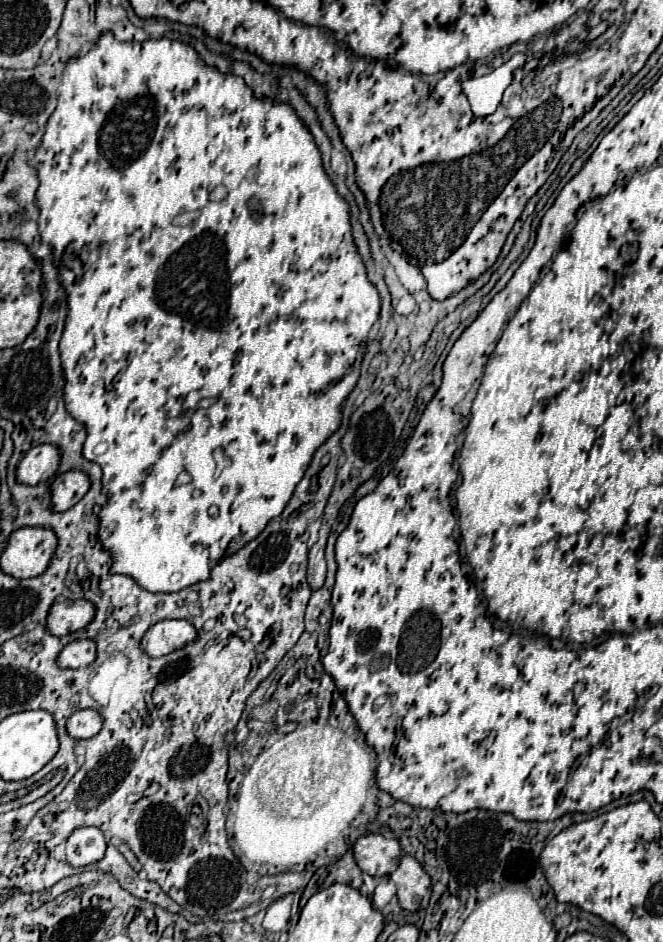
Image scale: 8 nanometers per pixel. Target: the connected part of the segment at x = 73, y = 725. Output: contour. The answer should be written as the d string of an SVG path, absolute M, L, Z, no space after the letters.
M78 710L70 716L66 728L68 728L68 734L76 740L86 740L86 738L92 738L100 732L104 720L102 716L96 712L96 710Z

